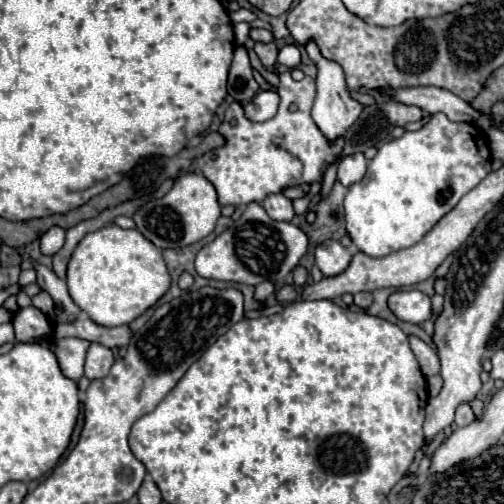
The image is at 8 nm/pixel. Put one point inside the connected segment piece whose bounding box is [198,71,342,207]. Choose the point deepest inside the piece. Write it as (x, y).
(257, 159)

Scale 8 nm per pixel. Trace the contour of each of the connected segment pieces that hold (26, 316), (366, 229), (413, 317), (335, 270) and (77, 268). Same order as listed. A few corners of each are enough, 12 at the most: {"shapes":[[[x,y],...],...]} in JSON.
{"shapes":[[[32,305],[16,311],[16,343],[42,343],[52,321]],[[472,123],[384,143],[344,199],[358,251],[416,245],[490,173]],[[416,289],[392,293],[388,307],[398,319],[430,319],[430,297]],[[338,241],[316,247],[316,265],[326,275],[340,275],[352,251]],[[136,229],[88,233],[68,291],[98,325],[128,325],[170,273]]]}

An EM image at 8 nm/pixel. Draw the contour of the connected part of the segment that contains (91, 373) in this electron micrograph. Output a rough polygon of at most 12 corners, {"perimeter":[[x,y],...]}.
{"perimeter":[[100,343],[88,349],[84,375],[102,379],[108,375],[114,353]]}

